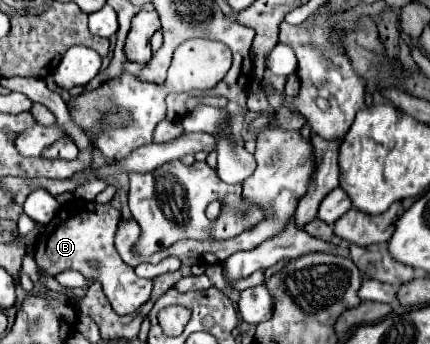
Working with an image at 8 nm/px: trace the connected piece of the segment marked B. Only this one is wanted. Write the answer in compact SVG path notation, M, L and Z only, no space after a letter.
M73 200L63 204L49 225L53 229L40 235L35 248L35 262L41 270L55 276L61 270L79 270L87 280L99 280L105 296L117 314L133 314L151 296L153 282L139 278L115 250L115 232L119 228L121 212L111 204Z

